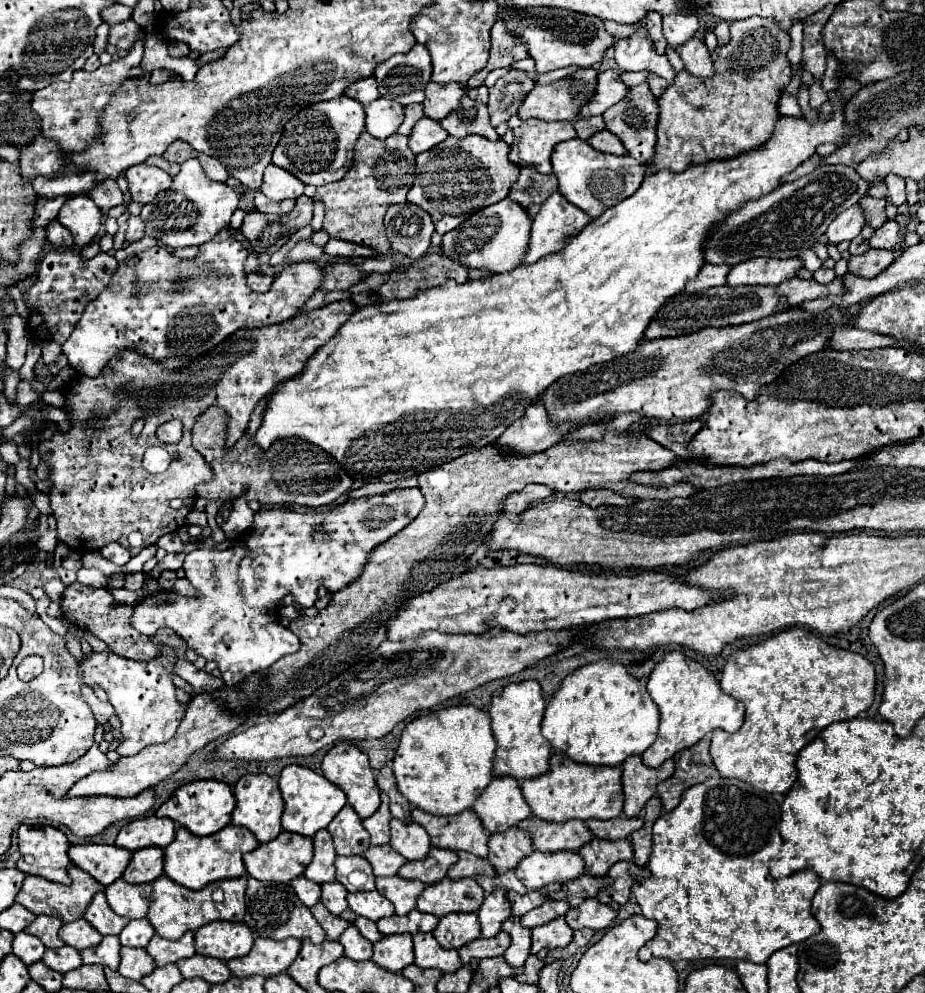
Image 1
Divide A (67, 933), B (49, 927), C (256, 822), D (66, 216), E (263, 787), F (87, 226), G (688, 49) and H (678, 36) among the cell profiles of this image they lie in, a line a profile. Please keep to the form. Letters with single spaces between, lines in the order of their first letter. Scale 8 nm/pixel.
A
B
C E
D F
G
H

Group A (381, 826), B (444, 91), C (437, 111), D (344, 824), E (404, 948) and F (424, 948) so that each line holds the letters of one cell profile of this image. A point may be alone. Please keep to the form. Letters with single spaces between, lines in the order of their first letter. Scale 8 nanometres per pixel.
A
B C
D
E
F

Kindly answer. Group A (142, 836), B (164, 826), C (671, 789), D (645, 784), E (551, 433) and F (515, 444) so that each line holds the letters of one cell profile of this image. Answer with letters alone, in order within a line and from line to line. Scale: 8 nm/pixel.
A B
C
D
E F

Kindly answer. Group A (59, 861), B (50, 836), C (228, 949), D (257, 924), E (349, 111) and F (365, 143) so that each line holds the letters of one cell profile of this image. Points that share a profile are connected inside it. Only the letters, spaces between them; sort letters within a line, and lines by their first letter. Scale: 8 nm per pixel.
A B
C
D
E
F

